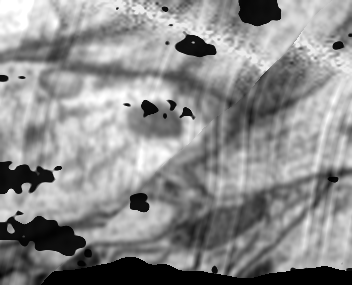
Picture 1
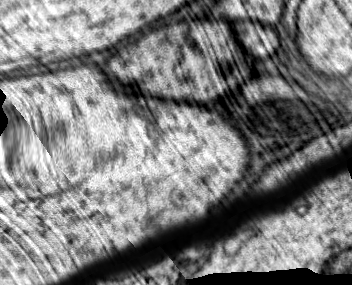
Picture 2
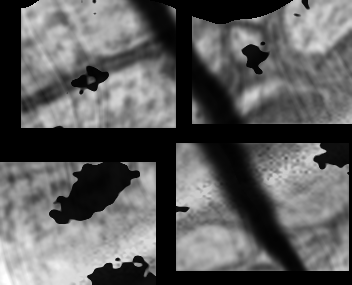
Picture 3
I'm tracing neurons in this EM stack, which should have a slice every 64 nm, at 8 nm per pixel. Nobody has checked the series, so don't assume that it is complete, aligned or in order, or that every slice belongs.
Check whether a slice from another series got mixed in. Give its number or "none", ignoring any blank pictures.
none

